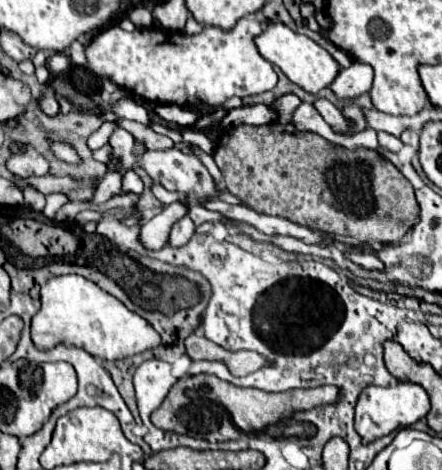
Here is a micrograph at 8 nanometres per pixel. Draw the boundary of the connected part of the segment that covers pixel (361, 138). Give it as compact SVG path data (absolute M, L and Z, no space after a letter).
M365 128L363 132L357 132L353 136L333 136L333 142L337 142L343 148L357 150L357 148L369 148L369 150L379 150L377 144L377 134L371 128Z

